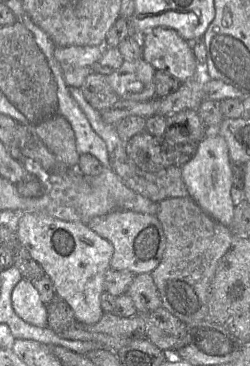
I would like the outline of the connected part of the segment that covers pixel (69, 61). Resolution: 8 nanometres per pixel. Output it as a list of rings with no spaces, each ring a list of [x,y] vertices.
[[[56,46],[54,56],[59,62],[66,84],[80,88],[86,77],[95,72],[95,63],[104,46]]]

